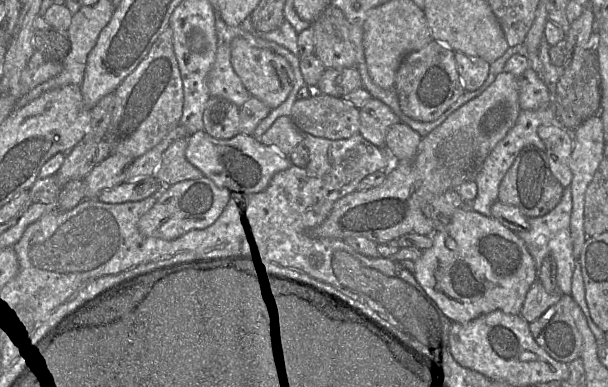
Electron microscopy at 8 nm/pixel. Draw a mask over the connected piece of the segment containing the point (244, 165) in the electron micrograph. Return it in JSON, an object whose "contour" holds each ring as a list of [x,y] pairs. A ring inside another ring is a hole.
{"contour":[[[198,131],[187,137],[186,159],[227,195],[262,191],[276,173],[292,165],[287,156],[262,144],[253,135],[238,133],[230,139],[216,139],[205,131]]]}

